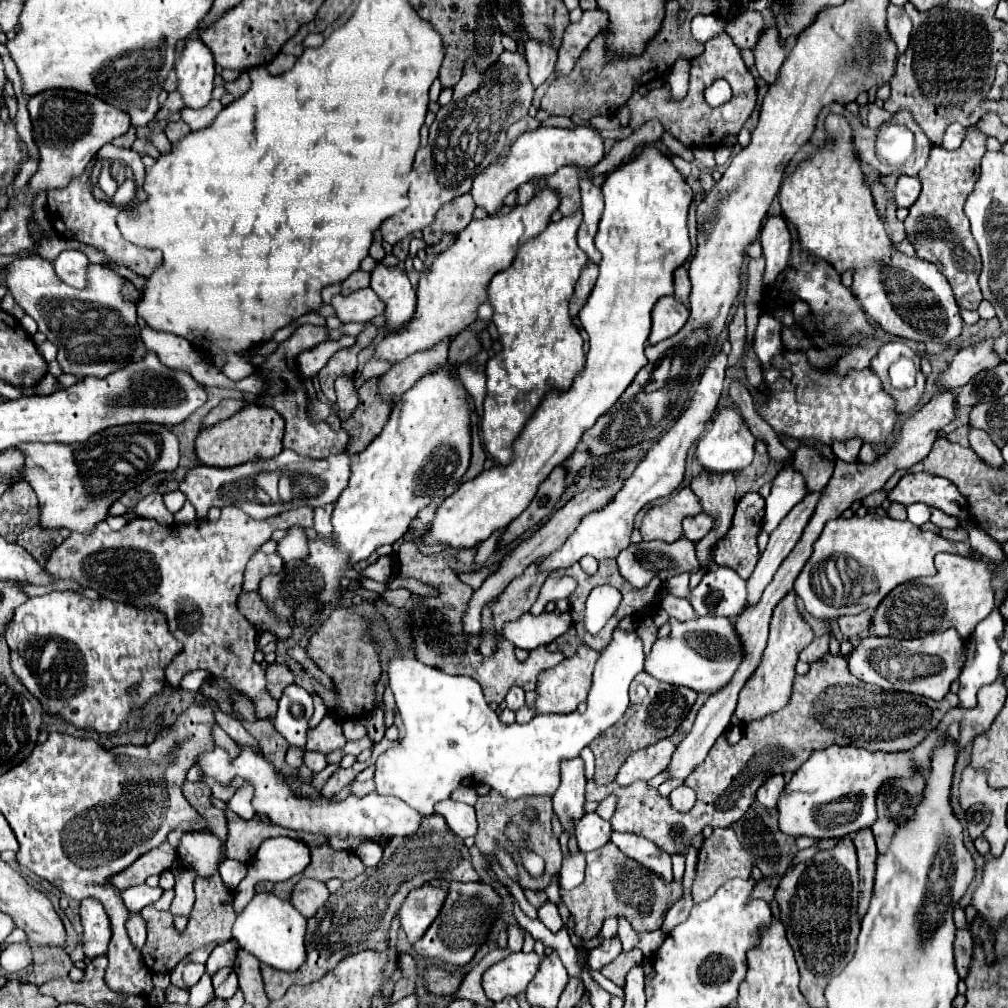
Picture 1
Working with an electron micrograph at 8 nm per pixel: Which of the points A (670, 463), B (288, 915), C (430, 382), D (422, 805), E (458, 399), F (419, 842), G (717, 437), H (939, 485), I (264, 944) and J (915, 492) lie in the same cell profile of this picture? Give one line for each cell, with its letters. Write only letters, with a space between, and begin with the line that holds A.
A
B I
C E
D
F
G
H J

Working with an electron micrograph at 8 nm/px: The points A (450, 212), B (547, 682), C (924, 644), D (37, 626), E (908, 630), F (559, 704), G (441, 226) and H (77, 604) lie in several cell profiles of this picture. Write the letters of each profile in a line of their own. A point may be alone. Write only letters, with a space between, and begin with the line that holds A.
A G
B F
C
D H
E

